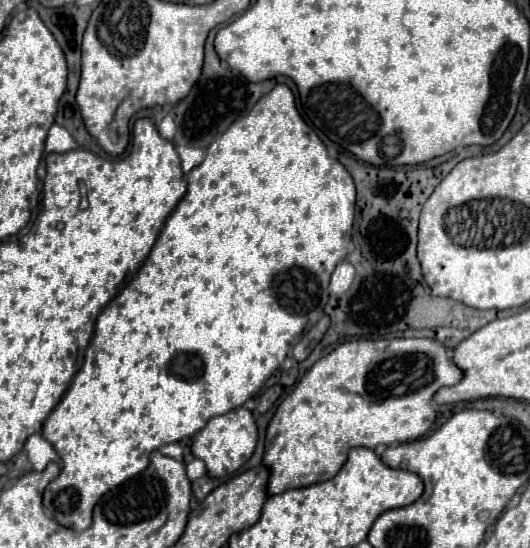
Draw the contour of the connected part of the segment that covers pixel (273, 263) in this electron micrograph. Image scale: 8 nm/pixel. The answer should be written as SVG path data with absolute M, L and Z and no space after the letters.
M276 85L254 105L254 109L246 117L230 125L230 129L206 149L206 159L190 171L188 191L180 199L176 209L170 213L164 227L160 229L160 235L150 255L146 257L144 265L138 269L138 275L98 315L94 337L88 343L84 353L82 369L74 375L68 391L64 393L60 403L54 407L54 411L48 415L48 419L42 425L44 439L54 445L56 453L62 459L60 475L44 489L46 515L54 517L60 525L68 529L74 529L74 531L88 529L92 523L92 509L96 501L106 491L142 473L148 467L148 459L152 451L168 443L182 441L184 437L192 437L208 423L208 419L242 407L252 395L262 390L268 377L286 359L290 347L298 341L302 331L310 323L320 319L324 313L324 305L328 301L330 275L338 265L338 261L344 261L348 255L348 243L351 243L352 221L354 221L354 201L356 201L356 189L350 173L344 169L344 165L338 159L332 159L328 155L324 143L304 123L304 119L296 109L294 95L286 85Z

